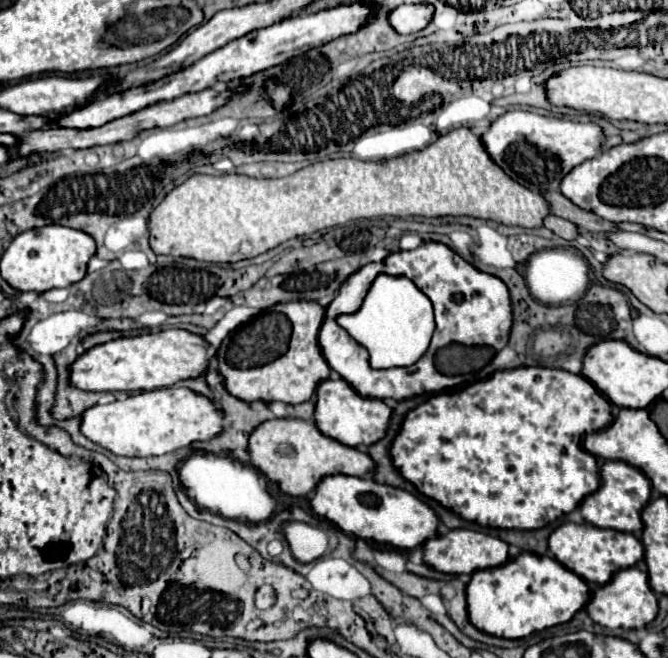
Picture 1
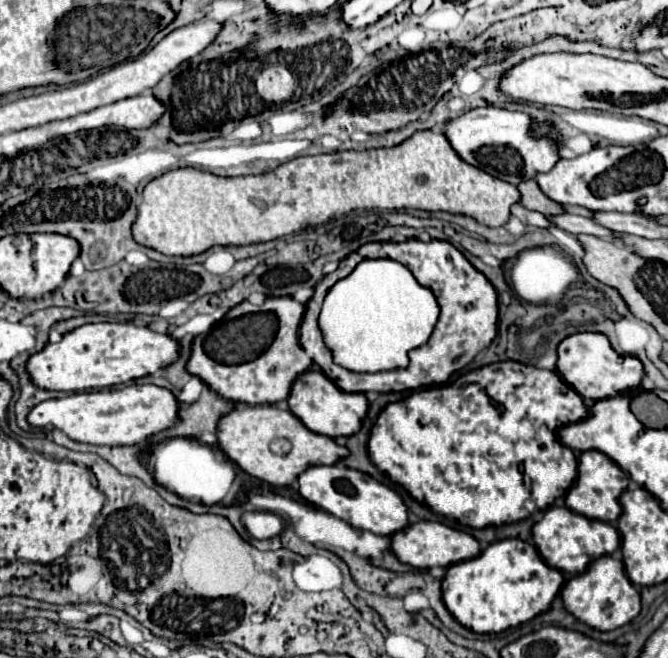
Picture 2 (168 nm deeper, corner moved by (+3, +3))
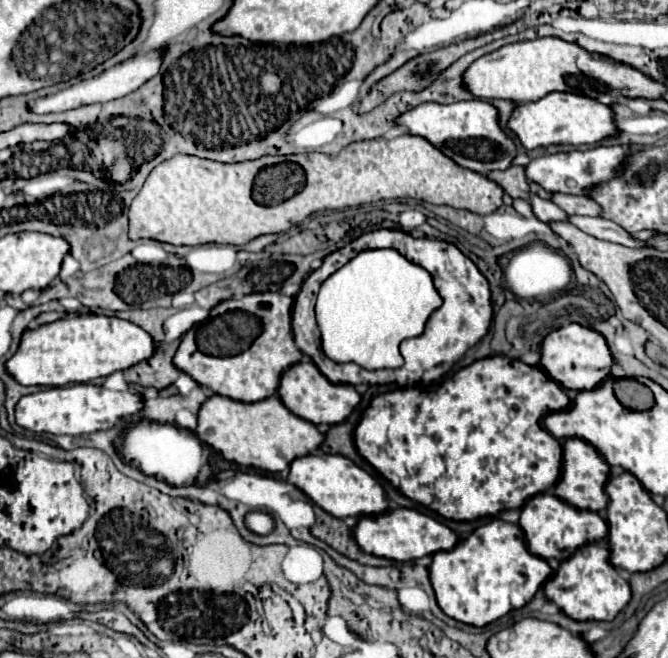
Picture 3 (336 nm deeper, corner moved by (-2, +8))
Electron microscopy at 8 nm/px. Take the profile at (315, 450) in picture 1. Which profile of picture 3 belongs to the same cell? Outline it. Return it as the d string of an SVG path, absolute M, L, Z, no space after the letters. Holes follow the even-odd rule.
M215 394L207 398L199 410L199 424L195 434L211 448L221 452L223 458L271 474L289 470L295 458L303 458L317 452L325 440L325 434L319 432L317 426L297 418L291 410L285 408L279 396L269 396L261 402L245 404Z

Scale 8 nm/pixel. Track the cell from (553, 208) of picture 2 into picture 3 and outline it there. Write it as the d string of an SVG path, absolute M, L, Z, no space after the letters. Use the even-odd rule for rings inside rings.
M511 166L509 170L503 172L489 172L487 174L491 180L495 180L511 198L523 198L529 200L531 188L529 188L529 180L525 178L525 168L523 166Z

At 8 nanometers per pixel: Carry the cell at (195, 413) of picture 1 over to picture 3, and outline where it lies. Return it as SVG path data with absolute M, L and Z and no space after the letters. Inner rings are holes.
M73 384L63 388L47 388L37 394L23 396L15 408L15 418L19 426L31 432L80 436L93 434L99 430L109 430L119 420L141 414L143 408L145 408L145 400L137 392L131 392L131 390L115 392L95 384Z

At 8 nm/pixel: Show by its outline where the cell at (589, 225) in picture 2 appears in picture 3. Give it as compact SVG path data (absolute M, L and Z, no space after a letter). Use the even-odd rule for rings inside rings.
M533 196L531 206L533 206L535 216L543 222L565 222L565 220L569 220L569 214L565 210L561 210L557 204L553 204L551 200L543 200L539 196Z

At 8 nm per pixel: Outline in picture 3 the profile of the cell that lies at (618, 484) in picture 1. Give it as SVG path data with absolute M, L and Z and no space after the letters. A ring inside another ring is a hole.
M571 438L571 440L563 442L563 472L561 472L561 480L555 488L555 492L561 500L565 500L581 510L603 512L609 504L609 496L605 492L605 484L609 482L609 478L611 478L611 468L605 462L605 458L601 458L601 454L597 454L597 450L593 450L593 446L589 446L587 442L581 442L579 438Z

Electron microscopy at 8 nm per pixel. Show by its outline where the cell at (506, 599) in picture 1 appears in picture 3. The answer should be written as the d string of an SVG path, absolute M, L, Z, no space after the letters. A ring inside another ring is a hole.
M493 520L477 528L449 552L435 552L429 572L441 610L471 626L485 626L527 606L553 576L553 568L545 560L529 554L525 532L505 520Z

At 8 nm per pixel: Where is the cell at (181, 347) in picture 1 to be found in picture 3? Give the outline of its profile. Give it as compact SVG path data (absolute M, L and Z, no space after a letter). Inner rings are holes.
M69 316L57 320L53 324L45 324L39 330L25 330L23 340L17 352L7 360L7 372L25 386L67 386L67 384L83 384L97 378L105 378L117 370L127 370L143 360L149 360L155 354L155 342L149 332L141 330L141 326L115 318L115 316Z

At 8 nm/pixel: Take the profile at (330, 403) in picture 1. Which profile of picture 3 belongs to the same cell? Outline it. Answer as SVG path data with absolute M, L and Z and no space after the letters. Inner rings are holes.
M303 360L299 364L293 364L289 370L283 372L281 384L279 384L279 396L283 404L299 418L313 422L313 424L341 424L349 418L349 414L355 410L355 406L361 402L359 392L349 384L333 384L329 382L317 366L313 366L311 360Z

